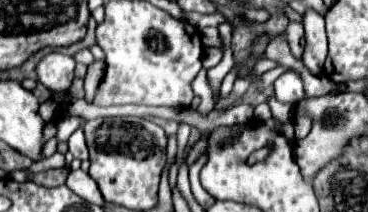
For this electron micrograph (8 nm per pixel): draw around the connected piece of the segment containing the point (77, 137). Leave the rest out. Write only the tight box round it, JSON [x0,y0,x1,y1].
[69,130,89,160]

